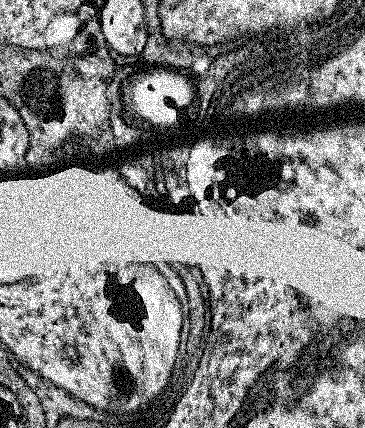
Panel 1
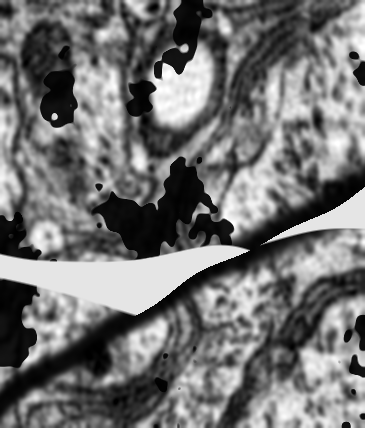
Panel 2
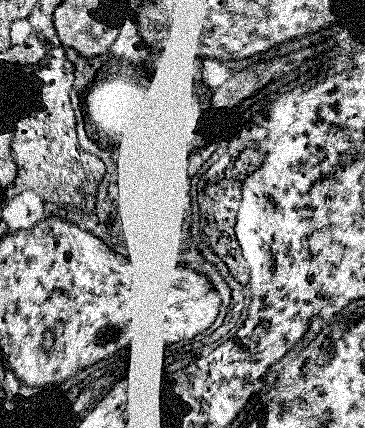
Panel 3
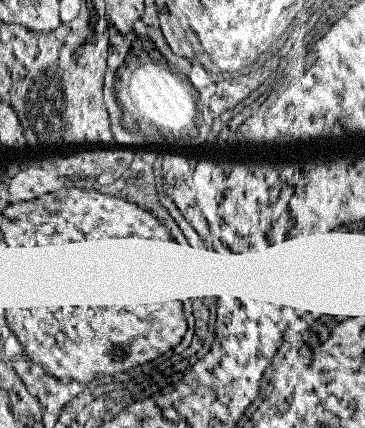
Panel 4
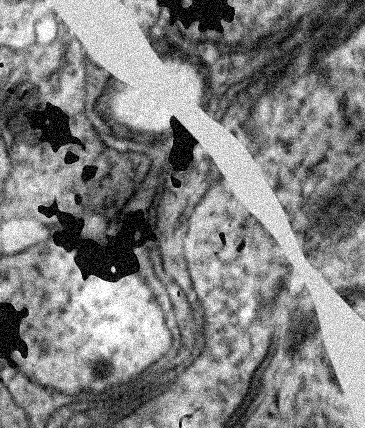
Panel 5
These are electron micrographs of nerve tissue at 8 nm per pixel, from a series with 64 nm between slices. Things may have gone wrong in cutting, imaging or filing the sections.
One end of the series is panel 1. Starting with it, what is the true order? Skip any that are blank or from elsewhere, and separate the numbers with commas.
1, 2, 3, 4, 5

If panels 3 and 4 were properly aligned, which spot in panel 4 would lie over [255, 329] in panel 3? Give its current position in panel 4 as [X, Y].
[233, 330]

